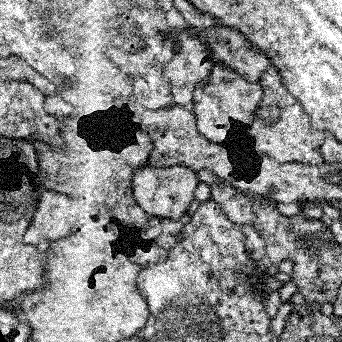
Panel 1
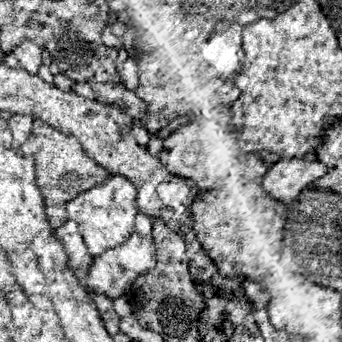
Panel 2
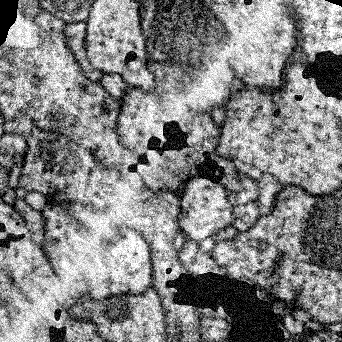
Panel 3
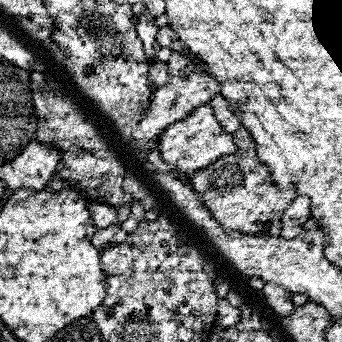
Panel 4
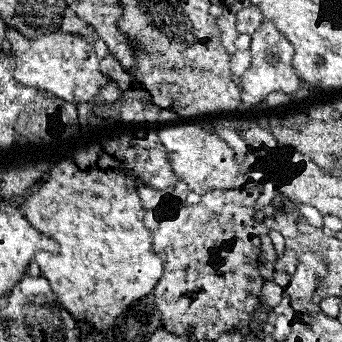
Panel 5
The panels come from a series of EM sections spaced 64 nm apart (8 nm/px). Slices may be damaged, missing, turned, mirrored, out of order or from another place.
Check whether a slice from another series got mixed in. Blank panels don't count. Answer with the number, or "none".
none

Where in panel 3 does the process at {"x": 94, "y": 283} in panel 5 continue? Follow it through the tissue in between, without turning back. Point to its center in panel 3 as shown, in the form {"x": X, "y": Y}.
{"x": 311, "y": 136}

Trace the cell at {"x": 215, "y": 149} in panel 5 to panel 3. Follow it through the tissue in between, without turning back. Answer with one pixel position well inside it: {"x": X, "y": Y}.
{"x": 207, "y": 211}

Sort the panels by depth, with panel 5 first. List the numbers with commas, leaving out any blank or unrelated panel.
5, 4, 2, 1, 3

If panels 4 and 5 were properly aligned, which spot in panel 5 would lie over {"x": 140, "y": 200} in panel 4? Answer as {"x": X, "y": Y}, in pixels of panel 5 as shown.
{"x": 185, "y": 185}

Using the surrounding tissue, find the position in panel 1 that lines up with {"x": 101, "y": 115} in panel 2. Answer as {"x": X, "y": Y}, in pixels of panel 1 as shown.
{"x": 262, "y": 190}

